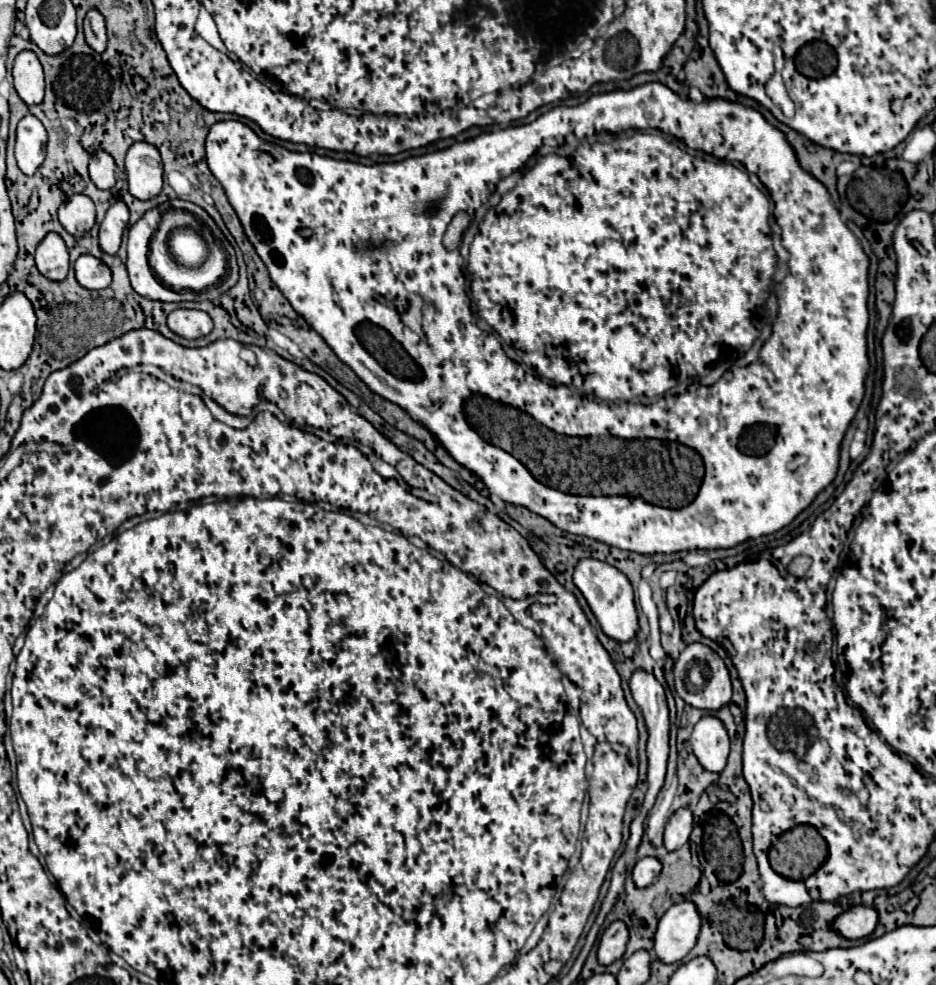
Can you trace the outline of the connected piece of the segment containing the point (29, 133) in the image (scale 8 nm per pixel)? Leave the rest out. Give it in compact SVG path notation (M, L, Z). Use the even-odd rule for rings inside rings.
M26 114L16 128L16 160L24 174L34 174L46 156L46 130L34 114Z

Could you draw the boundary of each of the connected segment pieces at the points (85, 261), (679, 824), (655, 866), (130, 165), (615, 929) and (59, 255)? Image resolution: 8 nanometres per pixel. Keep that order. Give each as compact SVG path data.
M82 254L78 260L76 260L76 278L80 282L80 286L84 288L90 288L90 290L100 290L100 288L106 288L110 286L112 282L112 272L108 270L108 266L96 258L96 256L90 256L90 254Z
M688 808L676 810L666 824L666 832L664 832L666 850L672 852L682 844L686 844L690 838L690 832L692 832L692 812Z
M646 856L646 858L642 858L642 860L636 862L632 878L634 878L634 884L638 888L644 888L644 886L650 886L660 872L662 872L660 860L654 858L654 856Z
M140 140L134 142L126 154L126 172L130 194L148 200L162 190L162 158L156 146Z
M620 920L612 922L602 938L600 938L600 946L598 946L598 962L608 966L612 964L614 960L618 960L624 950L626 950L626 944L628 944L628 926Z
M50 232L36 248L36 266L50 280L64 280L68 274L68 248L60 234Z

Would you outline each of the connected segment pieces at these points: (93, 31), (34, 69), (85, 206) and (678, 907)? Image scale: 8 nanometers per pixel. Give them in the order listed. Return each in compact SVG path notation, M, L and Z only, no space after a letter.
M96 8L88 10L88 14L84 18L84 34L86 34L86 42L90 44L92 50L96 50L96 52L106 50L106 24L104 24L104 16L100 14L100 10L96 10Z
M22 50L14 60L14 88L26 104L40 104L44 98L44 74L38 56Z
M74 194L72 198L68 198L60 210L58 210L60 222L62 226L74 234L74 236L84 236L92 226L94 226L94 202L84 196L84 194Z
M684 900L670 906L670 910L658 922L654 938L656 956L666 964L682 960L694 948L700 924L702 918L694 902Z

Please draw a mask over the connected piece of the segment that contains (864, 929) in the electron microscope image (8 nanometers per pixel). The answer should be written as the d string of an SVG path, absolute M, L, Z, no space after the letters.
M852 906L848 912L840 914L834 920L834 930L840 932L844 938L856 940L856 938L866 938L874 932L878 924L878 912L872 906Z

